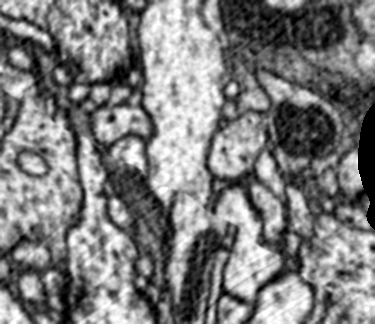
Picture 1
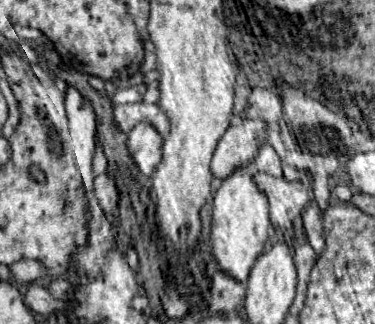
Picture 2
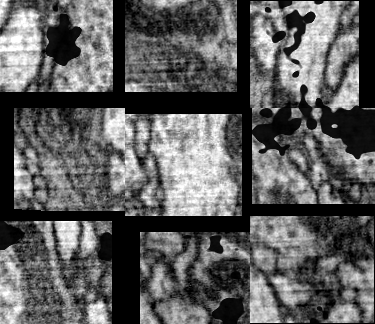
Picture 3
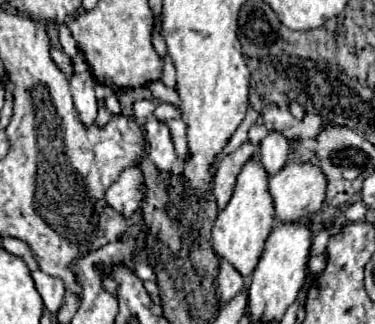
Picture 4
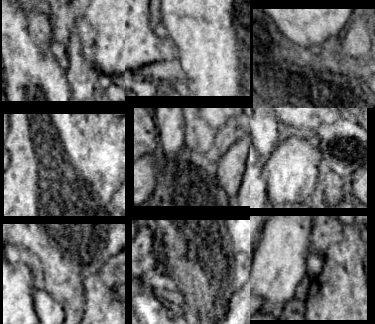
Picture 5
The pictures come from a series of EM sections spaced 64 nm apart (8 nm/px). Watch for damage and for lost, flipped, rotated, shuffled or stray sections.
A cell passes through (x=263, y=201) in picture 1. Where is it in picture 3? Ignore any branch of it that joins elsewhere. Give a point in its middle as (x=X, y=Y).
(x=187, y=322)

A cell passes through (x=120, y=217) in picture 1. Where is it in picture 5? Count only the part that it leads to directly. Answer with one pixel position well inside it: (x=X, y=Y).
(x=141, y=182)

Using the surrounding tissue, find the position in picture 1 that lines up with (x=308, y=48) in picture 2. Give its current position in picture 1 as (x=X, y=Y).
(x=301, y=48)

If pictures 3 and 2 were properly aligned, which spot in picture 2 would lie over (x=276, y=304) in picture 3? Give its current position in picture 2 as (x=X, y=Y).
(x=35, y=322)

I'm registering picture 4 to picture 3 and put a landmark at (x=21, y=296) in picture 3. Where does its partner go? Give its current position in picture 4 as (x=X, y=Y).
(x=34, y=182)

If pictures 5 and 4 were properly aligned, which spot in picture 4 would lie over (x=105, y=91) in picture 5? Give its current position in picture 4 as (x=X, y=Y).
(x=106, y=100)

